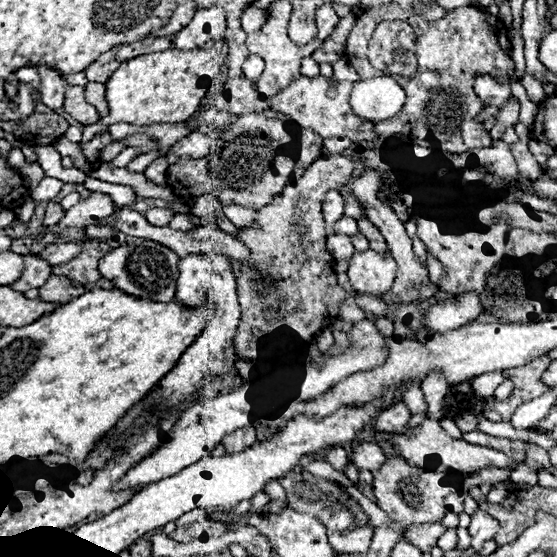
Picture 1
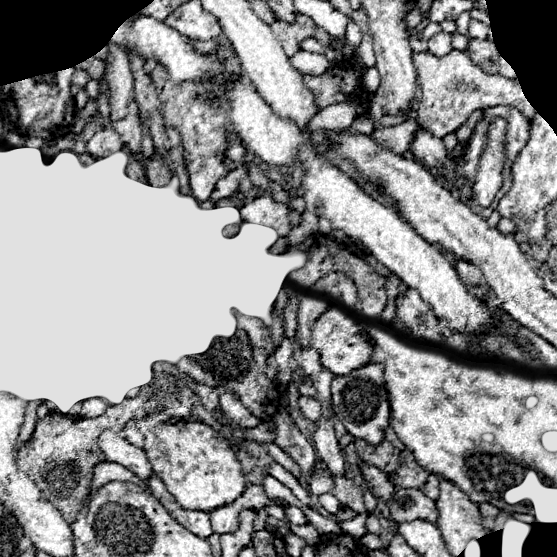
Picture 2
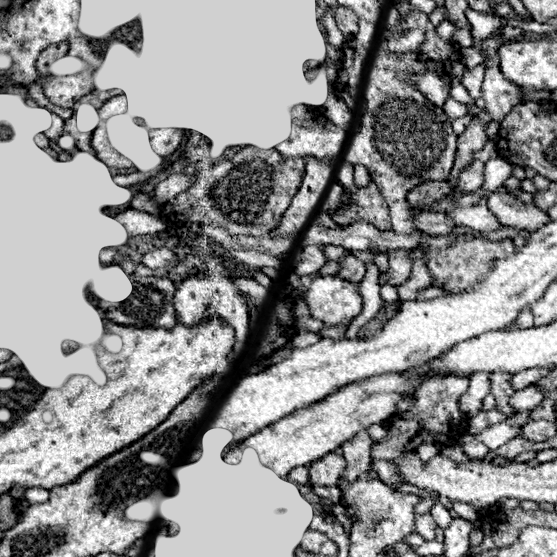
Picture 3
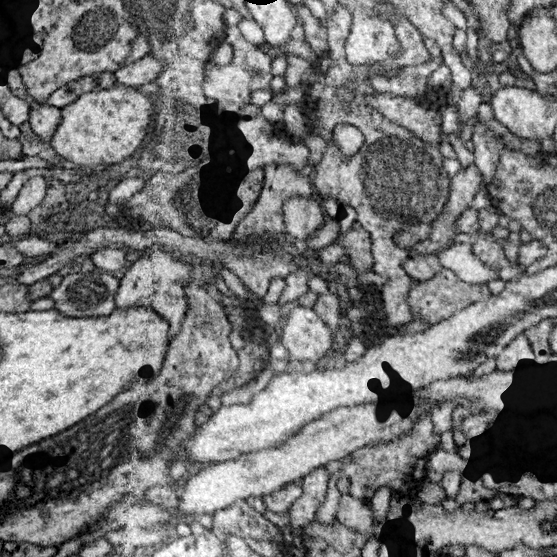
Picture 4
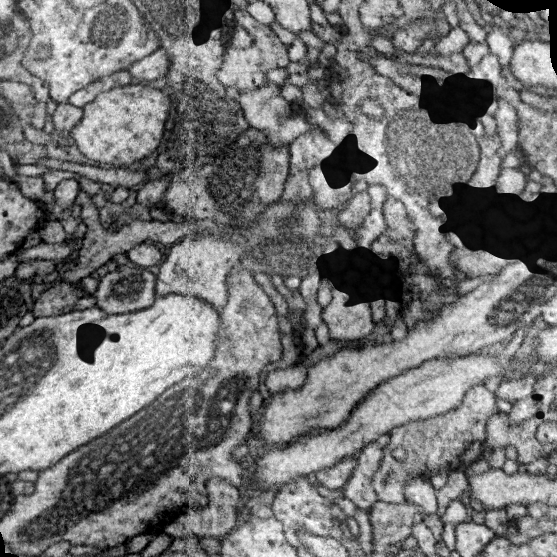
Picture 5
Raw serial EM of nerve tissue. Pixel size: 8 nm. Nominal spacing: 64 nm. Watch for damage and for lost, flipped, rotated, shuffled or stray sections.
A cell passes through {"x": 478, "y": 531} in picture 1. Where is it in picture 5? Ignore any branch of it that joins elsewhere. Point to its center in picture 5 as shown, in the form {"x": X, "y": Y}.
{"x": 472, "y": 539}

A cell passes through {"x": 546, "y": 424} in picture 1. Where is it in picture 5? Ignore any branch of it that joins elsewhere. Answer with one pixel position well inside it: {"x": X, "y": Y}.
{"x": 552, "y": 432}

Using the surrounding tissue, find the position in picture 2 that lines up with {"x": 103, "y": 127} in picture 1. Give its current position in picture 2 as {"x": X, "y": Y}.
{"x": 252, "y": 499}

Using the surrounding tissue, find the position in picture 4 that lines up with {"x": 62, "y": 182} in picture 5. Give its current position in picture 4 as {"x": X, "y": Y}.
{"x": 35, "y": 178}

